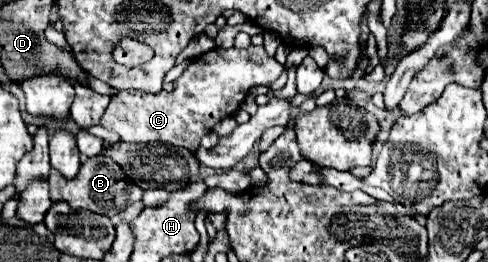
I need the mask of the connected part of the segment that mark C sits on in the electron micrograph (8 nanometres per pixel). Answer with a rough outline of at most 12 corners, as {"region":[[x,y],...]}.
{"region":[[263,46],[213,48],[171,92],[113,90],[121,142],[197,152],[283,66]]}

